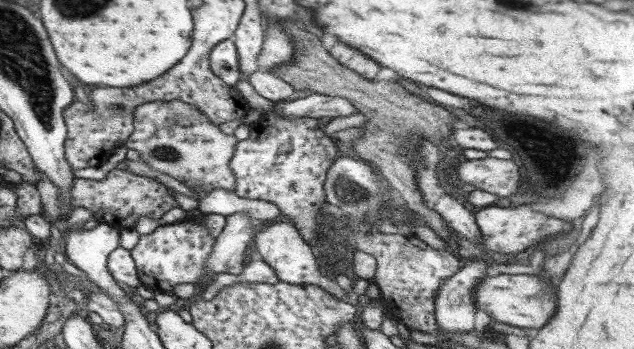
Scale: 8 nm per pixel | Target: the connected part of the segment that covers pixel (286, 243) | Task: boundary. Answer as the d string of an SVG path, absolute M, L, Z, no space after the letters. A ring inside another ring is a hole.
M279 221L266 227L263 226L258 229L255 237L258 253L266 263L269 263L274 268L280 282L291 283L292 285L318 285L336 299L345 301L344 290L333 279L324 277L320 273L320 265L318 265L314 247L303 237L294 222Z

